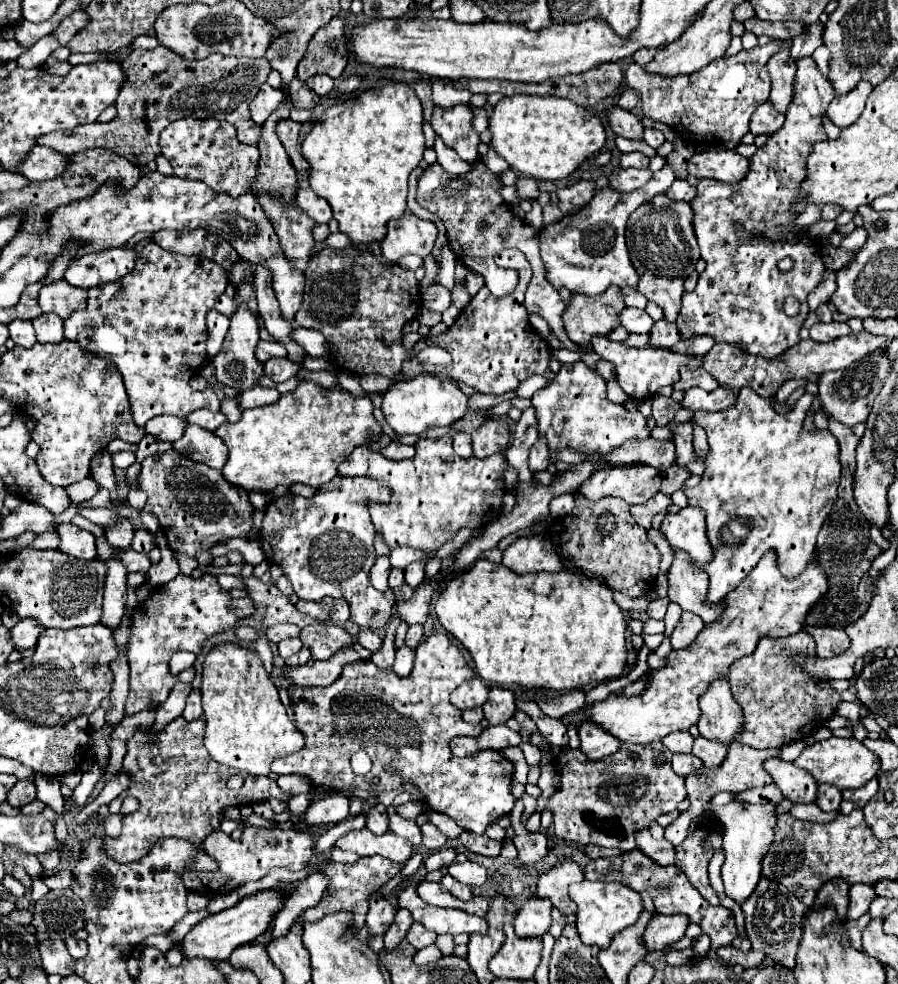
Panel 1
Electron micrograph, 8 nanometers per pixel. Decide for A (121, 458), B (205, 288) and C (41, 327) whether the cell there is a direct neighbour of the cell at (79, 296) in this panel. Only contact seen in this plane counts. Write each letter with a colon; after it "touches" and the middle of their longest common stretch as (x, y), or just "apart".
A: apart
B: touches (86, 296)
C: touches (55, 314)

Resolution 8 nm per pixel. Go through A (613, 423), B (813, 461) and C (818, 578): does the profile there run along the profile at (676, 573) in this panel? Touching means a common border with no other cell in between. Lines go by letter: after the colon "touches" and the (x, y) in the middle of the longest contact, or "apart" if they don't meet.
A: apart
B: touches (708, 590)
C: touches (721, 616)

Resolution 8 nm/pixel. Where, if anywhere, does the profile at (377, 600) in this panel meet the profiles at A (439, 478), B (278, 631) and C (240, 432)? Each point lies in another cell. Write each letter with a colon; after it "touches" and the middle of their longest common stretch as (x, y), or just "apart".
A: touches (371, 501)
B: apart
C: touches (327, 482)

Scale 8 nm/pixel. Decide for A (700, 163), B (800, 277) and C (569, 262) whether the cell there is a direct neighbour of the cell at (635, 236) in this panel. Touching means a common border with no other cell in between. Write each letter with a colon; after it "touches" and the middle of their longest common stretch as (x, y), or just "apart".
A: apart
B: touches (694, 229)
C: touches (625, 236)

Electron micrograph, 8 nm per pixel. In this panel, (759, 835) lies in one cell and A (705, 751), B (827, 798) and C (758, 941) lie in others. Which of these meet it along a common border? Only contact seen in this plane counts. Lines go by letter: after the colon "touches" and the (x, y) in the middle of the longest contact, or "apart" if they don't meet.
A: apart
B: apart
C: touches (752, 891)

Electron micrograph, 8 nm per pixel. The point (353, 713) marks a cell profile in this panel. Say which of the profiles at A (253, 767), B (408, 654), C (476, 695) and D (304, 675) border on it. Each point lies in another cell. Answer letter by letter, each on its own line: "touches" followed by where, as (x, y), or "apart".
A: touches (293, 752)
B: touches (410, 671)
C: touches (456, 688)
D: touches (324, 686)

